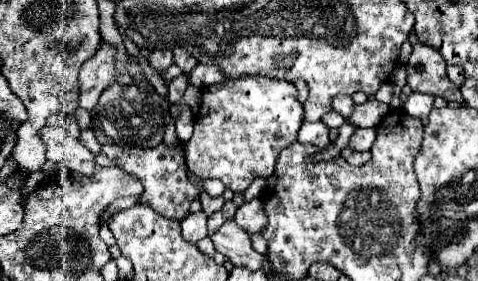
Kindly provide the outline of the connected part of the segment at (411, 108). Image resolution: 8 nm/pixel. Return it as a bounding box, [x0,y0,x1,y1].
[403,92,433,120]

